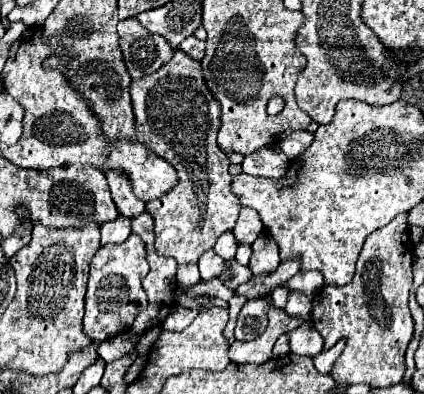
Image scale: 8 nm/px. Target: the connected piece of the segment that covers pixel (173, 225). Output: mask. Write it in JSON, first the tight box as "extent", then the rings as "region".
{"extent":[127,48,241,338],"region":[[[177,48],[173,52],[173,58],[161,70],[131,82],[131,100],[133,100],[133,110],[135,110],[137,140],[143,146],[147,146],[149,150],[153,150],[157,156],[171,162],[175,166],[175,170],[179,172],[179,184],[173,190],[159,200],[155,200],[155,202],[147,202],[147,210],[151,210],[153,216],[145,210],[143,214],[139,214],[137,218],[131,220],[133,234],[141,236],[141,240],[147,246],[147,262],[151,266],[149,274],[143,280],[143,288],[149,296],[149,306],[145,308],[145,312],[137,314],[131,330],[127,332],[129,336],[137,338],[145,330],[161,326],[163,320],[171,314],[173,306],[177,306],[177,302],[175,302],[175,292],[179,288],[177,280],[175,280],[177,262],[179,264],[197,264],[201,254],[211,250],[221,234],[231,232],[235,228],[241,204],[239,204],[239,198],[231,192],[231,174],[227,172],[229,158],[217,146],[217,130],[221,126],[219,102],[211,96],[209,88],[205,86],[205,80],[203,80],[203,74],[201,74],[201,64],[195,58],[189,58],[183,50]]]}

